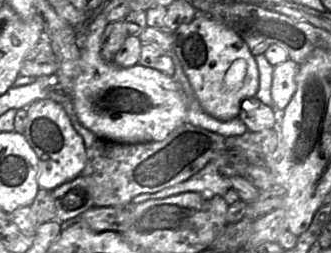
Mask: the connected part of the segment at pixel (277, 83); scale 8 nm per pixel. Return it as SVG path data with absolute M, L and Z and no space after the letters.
M291 59L274 66L271 96L274 105L284 110L296 92L296 75L300 65Z

